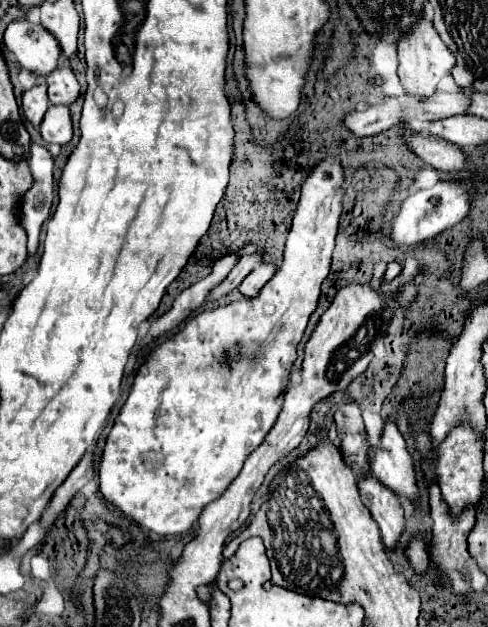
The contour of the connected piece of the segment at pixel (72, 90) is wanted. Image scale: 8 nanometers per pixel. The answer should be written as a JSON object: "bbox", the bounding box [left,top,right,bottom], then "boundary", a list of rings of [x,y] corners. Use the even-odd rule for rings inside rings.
{"bbox":[49,65,81,105],"boundary":[[[59,65],[49,77],[49,99],[53,105],[71,105],[81,95],[81,85],[69,65]]]}

